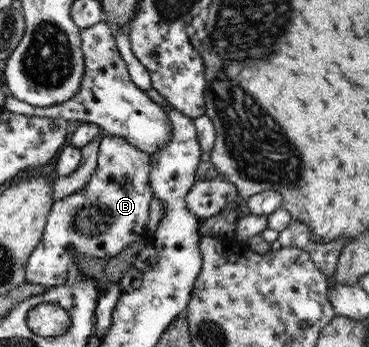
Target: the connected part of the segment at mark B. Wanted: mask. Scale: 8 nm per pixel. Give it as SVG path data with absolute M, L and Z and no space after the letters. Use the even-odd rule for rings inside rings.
M104 136L99 145L96 171L90 176L86 185L63 197L53 204L48 213L44 236L34 248L25 265L26 282L52 287L54 285L76 285L85 280L80 271L76 257L98 257L109 260L126 249L132 241L144 234L150 219L150 201L154 197L150 183L150 156L130 145L125 139Z

